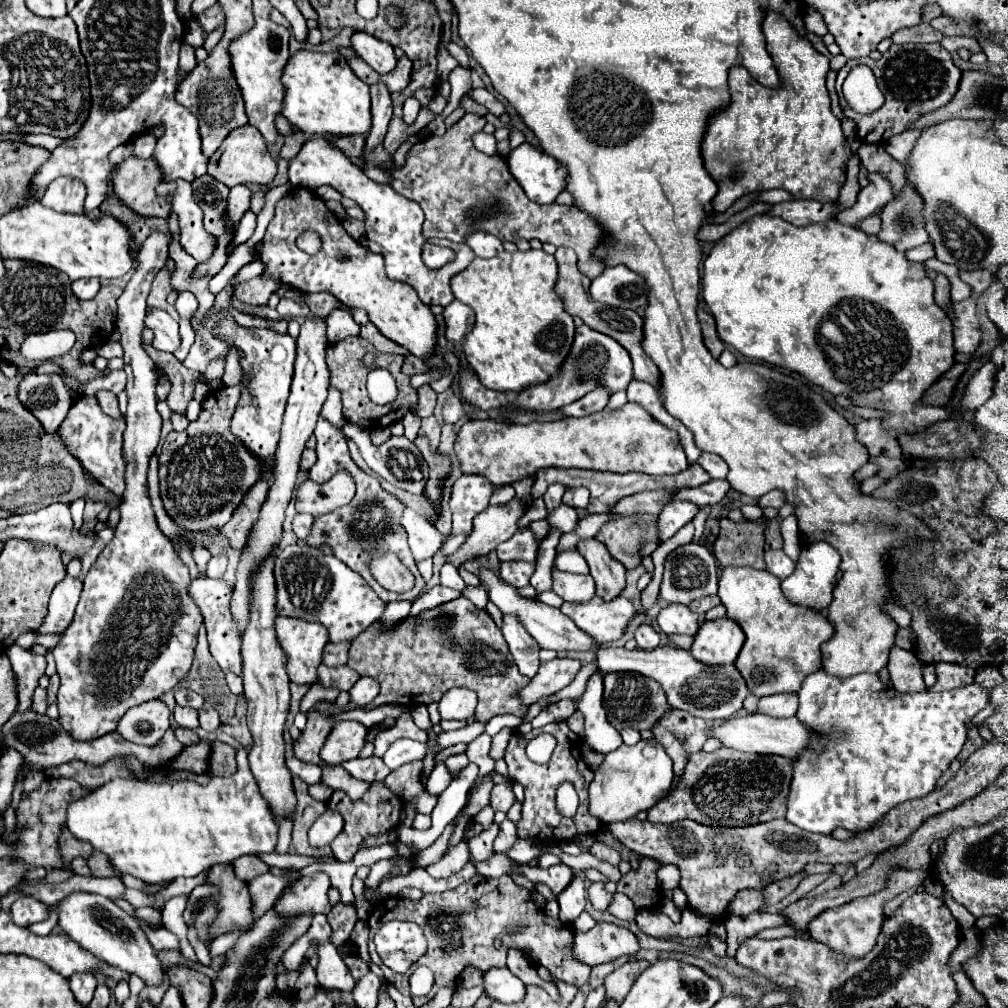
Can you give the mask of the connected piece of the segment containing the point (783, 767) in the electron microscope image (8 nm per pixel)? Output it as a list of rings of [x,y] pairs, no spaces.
[[[726,748],[710,754],[696,752],[690,756],[678,788],[648,810],[648,820],[672,824],[684,818],[698,820],[706,826],[752,826],[784,818],[788,786],[792,780],[792,760],[784,756],[744,756]]]

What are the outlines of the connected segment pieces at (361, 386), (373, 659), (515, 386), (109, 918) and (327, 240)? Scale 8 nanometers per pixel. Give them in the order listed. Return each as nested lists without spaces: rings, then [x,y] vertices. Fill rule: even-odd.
[[[348,336],[346,340],[336,342],[336,344],[332,344],[328,348],[326,362],[328,362],[328,368],[330,368],[330,384],[336,386],[342,392],[344,418],[348,422],[364,426],[366,430],[376,430],[376,428],[384,428],[384,426],[400,420],[406,412],[416,412],[416,400],[418,400],[416,390],[410,388],[410,376],[404,376],[400,372],[400,366],[404,362],[402,356],[398,356],[398,354],[382,354],[368,340],[364,340],[360,336]],[[368,352],[372,352],[376,356],[374,366],[376,368],[386,368],[394,376],[394,380],[398,384],[398,400],[394,400],[394,402],[390,402],[386,406],[376,406],[368,398],[368,392],[366,392],[366,374],[370,372],[370,368],[364,366],[364,362],[362,362],[364,354],[368,354]]]
[[[460,596],[440,608],[422,612],[418,618],[406,618],[392,630],[382,632],[378,624],[364,630],[350,648],[348,666],[362,676],[370,676],[380,682],[380,694],[376,700],[365,706],[364,710],[374,709],[380,704],[432,704],[454,686],[470,688],[478,694],[476,720],[490,720],[496,714],[516,714],[522,716],[522,704],[512,696],[516,688],[528,682],[520,676],[516,662],[506,646],[504,636],[496,626],[490,626],[490,614],[478,610],[468,598]],[[474,624],[474,634],[472,634]],[[482,634],[494,638],[484,638]],[[474,648],[494,648],[494,656],[476,656]]]
[[[528,250],[528,252],[502,252],[490,260],[482,260],[482,258],[474,258],[472,264],[460,274],[460,276],[454,276],[452,278],[452,292],[456,296],[456,300],[468,304],[470,308],[474,308],[476,312],[476,326],[472,332],[468,332],[468,336],[464,338],[464,354],[466,354],[466,360],[468,364],[472,366],[472,370],[476,372],[476,376],[480,378],[480,382],[490,388],[490,390],[498,390],[498,392],[524,392],[524,388],[530,388],[534,384],[542,384],[550,378],[556,376],[556,372],[560,372],[564,360],[568,358],[568,352],[572,348],[572,342],[574,342],[574,320],[570,314],[566,314],[564,310],[564,304],[560,300],[560,296],[554,292],[554,284],[558,280],[558,264],[556,264],[556,258],[546,254],[544,250]]]
[[[72,892],[58,904],[58,926],[72,938],[80,940],[84,948],[88,948],[94,956],[116,964],[120,970],[128,974],[138,974],[146,986],[160,986],[164,980],[164,968],[158,960],[158,952],[150,946],[146,932],[140,924],[122,908],[118,908],[112,900],[88,892]]]
[[[294,188],[276,204],[276,214],[268,224],[266,236],[262,240],[260,260],[266,264],[266,276],[276,278],[290,288],[302,290],[304,294],[328,292],[348,306],[364,308],[370,316],[370,322],[386,338],[422,360],[430,360],[434,356],[438,324],[432,310],[426,304],[420,304],[420,298],[416,298],[416,292],[412,292],[408,284],[390,280],[384,270],[382,254],[372,254],[366,246],[348,236],[340,222],[324,206],[324,202],[308,188]],[[304,230],[314,230],[322,238],[322,248],[314,256],[308,256],[296,246],[296,238]],[[338,252],[348,252],[350,258],[340,260],[336,256]]]

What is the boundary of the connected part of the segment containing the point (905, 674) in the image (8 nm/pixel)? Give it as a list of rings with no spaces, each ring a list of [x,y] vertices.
[[[894,646],[886,668],[890,672],[892,688],[896,692],[912,694],[912,692],[926,690],[926,684],[922,680],[922,672],[920,672],[920,660],[914,658],[914,652],[908,652],[908,650]]]

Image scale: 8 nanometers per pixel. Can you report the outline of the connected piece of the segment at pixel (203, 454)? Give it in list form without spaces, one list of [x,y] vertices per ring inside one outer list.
[[[242,384],[230,388],[222,386],[220,390],[210,392],[202,402],[200,418],[184,432],[170,432],[162,446],[162,454],[158,458],[160,494],[162,500],[174,500],[172,504],[180,508],[178,512],[170,510],[170,516],[186,530],[224,526],[240,504],[244,492],[260,478],[256,458],[230,432],[230,420],[240,398],[240,390]]]

